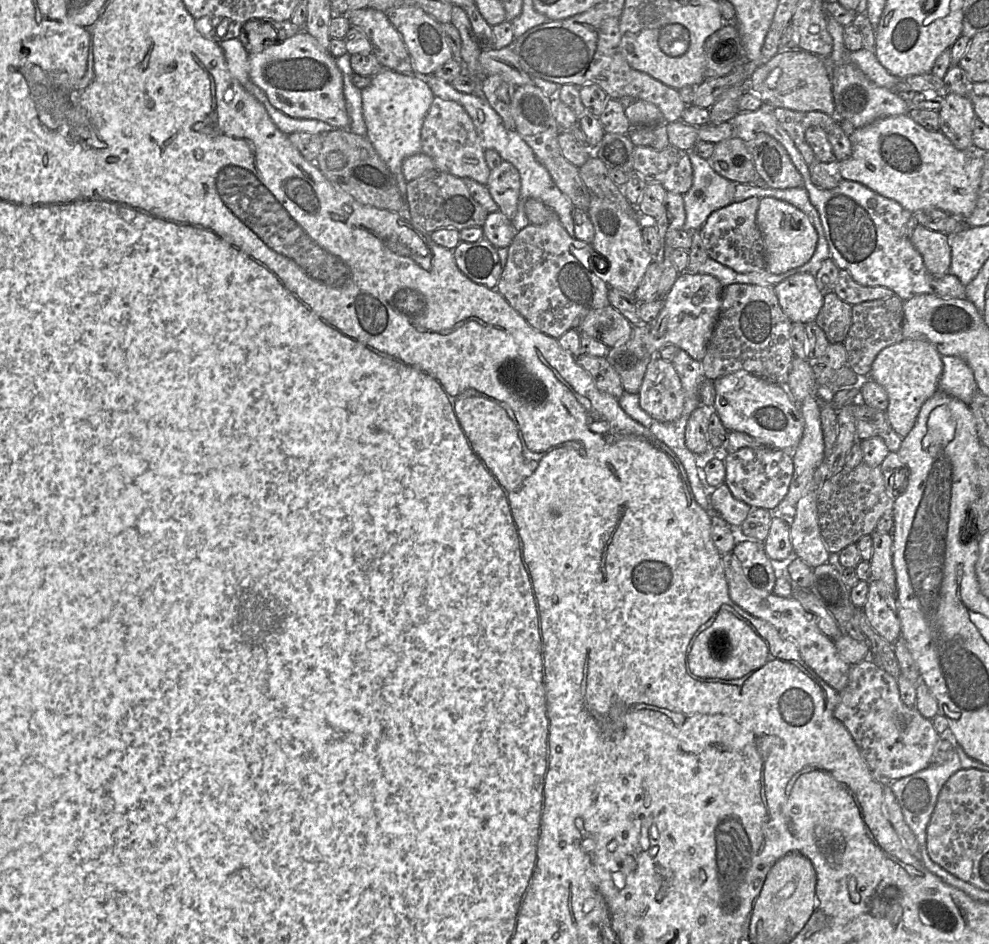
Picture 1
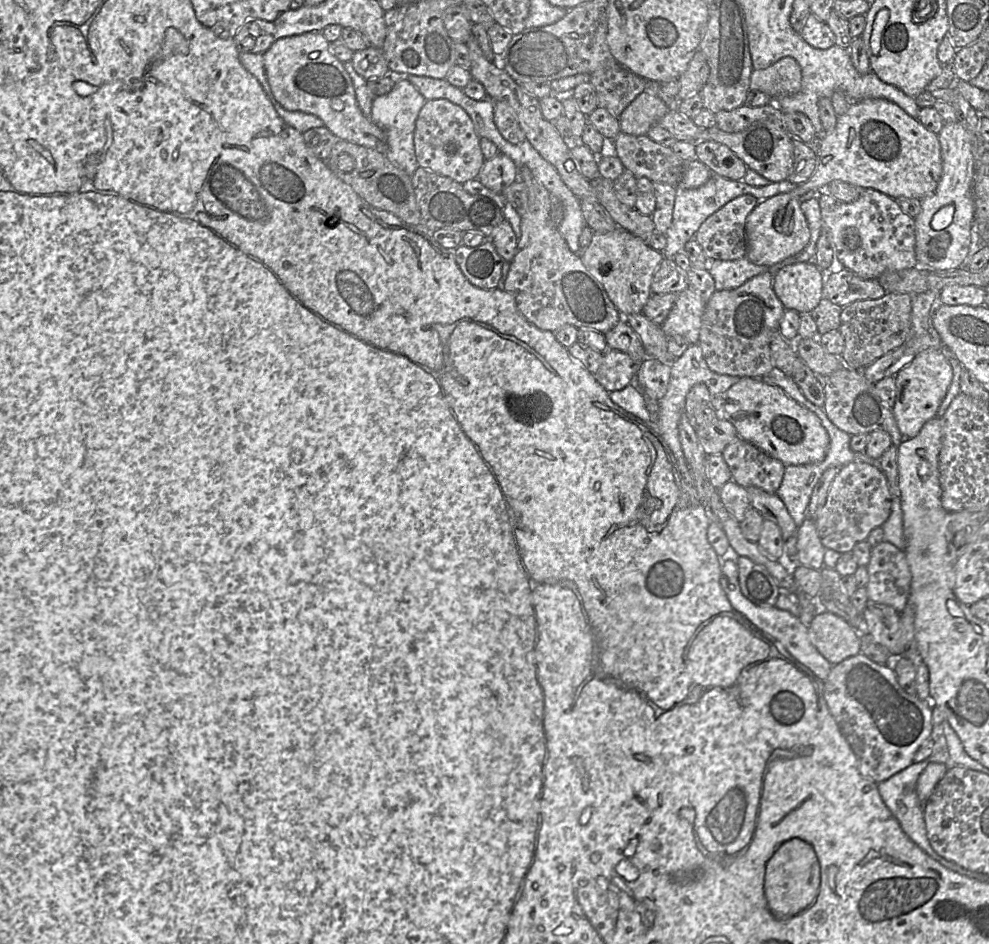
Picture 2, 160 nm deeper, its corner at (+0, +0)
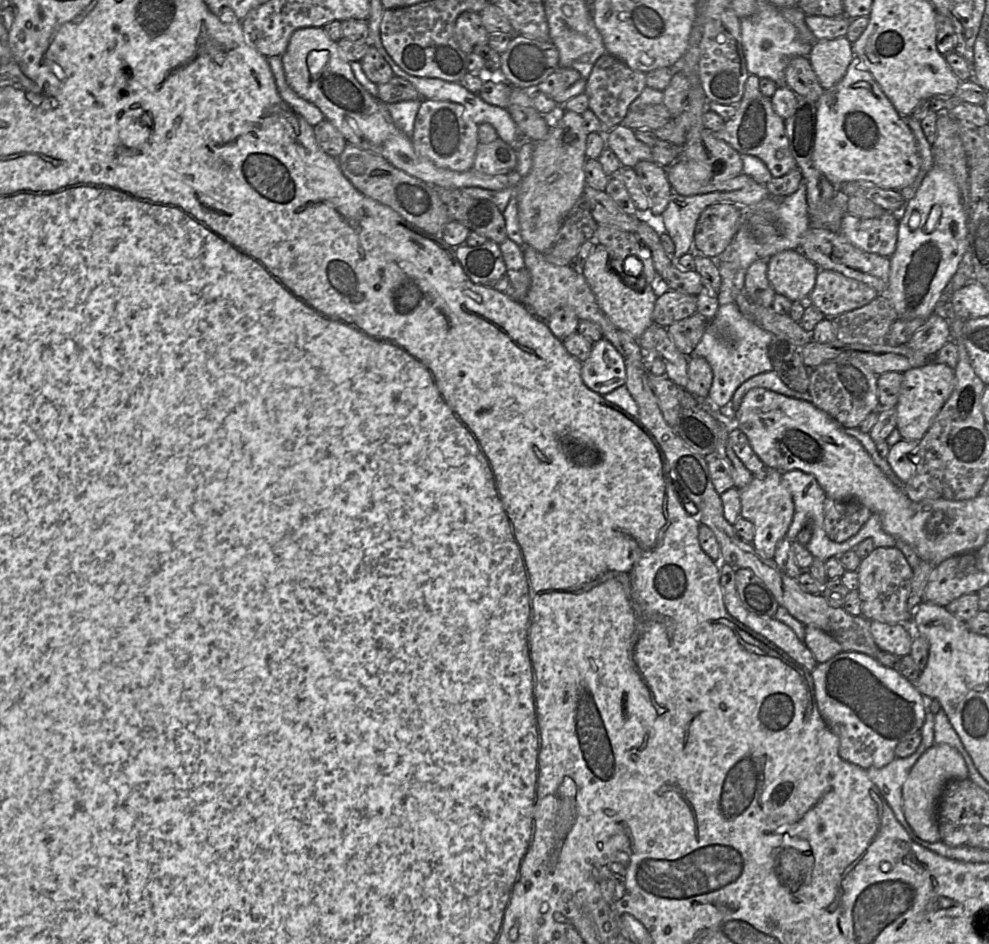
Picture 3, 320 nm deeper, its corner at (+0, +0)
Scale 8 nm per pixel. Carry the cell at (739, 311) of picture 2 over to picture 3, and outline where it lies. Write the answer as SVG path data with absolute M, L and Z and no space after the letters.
M766 260L753 262L746 270L745 291L754 304L772 307L776 292L769 282L767 271Z

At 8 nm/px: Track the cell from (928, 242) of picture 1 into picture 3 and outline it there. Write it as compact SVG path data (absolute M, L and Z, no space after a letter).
M931 362L903 373L903 382L896 405L896 421L897 429L904 440L918 442L921 440L950 397L954 384L954 370L944 363Z

